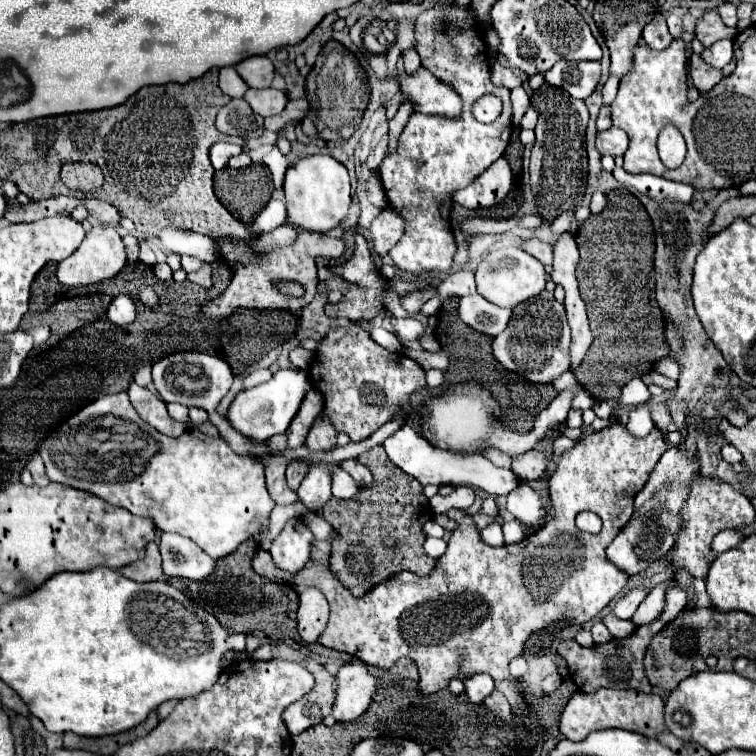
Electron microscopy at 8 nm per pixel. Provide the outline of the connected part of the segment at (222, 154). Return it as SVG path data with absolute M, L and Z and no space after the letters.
M217 142L211 146L211 152L209 152L209 158L211 158L211 164L215 170L221 170L227 166L229 158L231 156L237 156L241 154L243 148L237 146L237 144L229 144L229 142Z

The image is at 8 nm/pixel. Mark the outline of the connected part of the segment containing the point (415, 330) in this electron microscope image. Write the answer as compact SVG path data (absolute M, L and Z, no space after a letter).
M393 318L392 326L399 338L407 341L417 341L425 333L433 333L429 326L411 318Z

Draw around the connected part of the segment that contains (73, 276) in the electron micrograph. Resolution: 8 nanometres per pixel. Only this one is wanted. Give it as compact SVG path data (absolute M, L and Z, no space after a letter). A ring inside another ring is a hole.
M99 224L99 226L93 226L87 232L87 236L81 242L81 246L69 258L59 262L59 266L57 266L57 280L61 284L67 284L67 286L95 284L95 282L103 282L103 280L113 278L115 274L119 274L123 270L125 264L127 264L125 246L121 242L121 236L115 230L115 226Z

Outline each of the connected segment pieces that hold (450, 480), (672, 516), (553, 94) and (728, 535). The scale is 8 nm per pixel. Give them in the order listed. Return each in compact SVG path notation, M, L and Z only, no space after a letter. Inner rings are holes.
M403 424L395 434L391 434L383 442L383 448L395 466L399 466L405 474L417 478L421 484L437 484L437 486L443 486L443 484L449 484L449 486L465 484L467 486L469 484L469 486L477 486L477 488L481 488L489 494L495 494L495 496L505 496L519 484L511 470L493 466L483 454L479 454L479 452L453 452L453 450L437 448L437 446L429 444L423 436L419 436L407 424Z
M671 446L657 466L653 468L647 484L635 496L635 510L629 524L617 534L617 538L607 546L607 558L629 576L643 572L653 562L661 560L675 542L675 532L679 530L679 508L687 498L687 488L699 470L687 460L687 454L695 454L695 450L687 450L685 446Z
M543 84L531 94L531 106L539 114L535 128L537 140L531 150L531 186L535 186L535 204L543 224L555 220L555 216L575 210L585 194L587 184L587 152L585 152L585 128L589 112L583 100L571 98L561 88Z
M723 530L723 532L719 532L719 534L715 536L715 540L713 540L713 552L715 552L715 554L711 556L711 560L713 560L717 554L721 554L721 552L725 552L725 550L741 544L743 540L745 540L745 536L743 536L739 530Z

